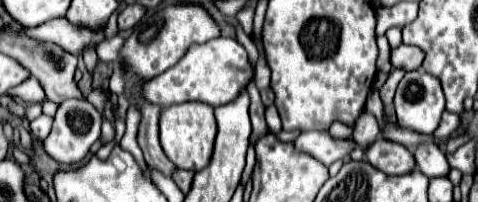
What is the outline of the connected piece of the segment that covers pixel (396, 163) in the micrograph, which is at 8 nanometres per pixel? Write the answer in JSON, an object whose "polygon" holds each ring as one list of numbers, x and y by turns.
{"polygon":[[378,138,368,150,366,150,366,160,376,166,378,170,392,174,392,176,402,176,410,174,416,170,416,158,414,154,404,148,402,144]]}

